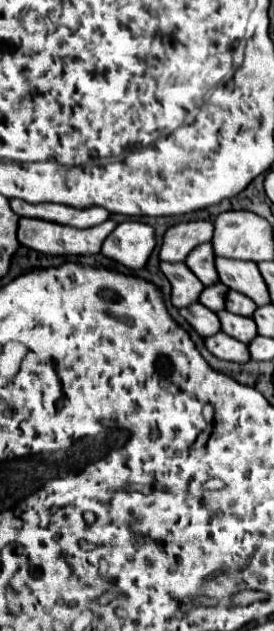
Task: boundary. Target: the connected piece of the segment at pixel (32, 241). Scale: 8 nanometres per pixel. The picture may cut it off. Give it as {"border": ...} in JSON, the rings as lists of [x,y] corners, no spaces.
{"border":[[[21,218],[17,236],[19,236],[19,242],[23,246],[27,246],[35,252],[41,252],[41,254],[49,254],[49,256],[89,256],[89,254],[97,254],[101,250],[101,244],[113,232],[115,226],[117,224],[113,220],[105,220],[99,226],[77,230],[77,228],[71,228],[71,226],[61,226],[61,224],[53,224],[53,222],[45,222],[45,220]]]}

